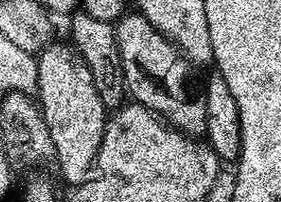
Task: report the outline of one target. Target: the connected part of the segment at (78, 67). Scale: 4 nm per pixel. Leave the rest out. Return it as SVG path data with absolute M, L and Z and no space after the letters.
M53 41L39 52L36 91L46 129L50 129L50 141L54 141L55 166L60 166L60 175L66 182L79 185L93 174L104 136L106 108L98 89L94 89L94 77L90 77L86 61L75 47L64 43Z

